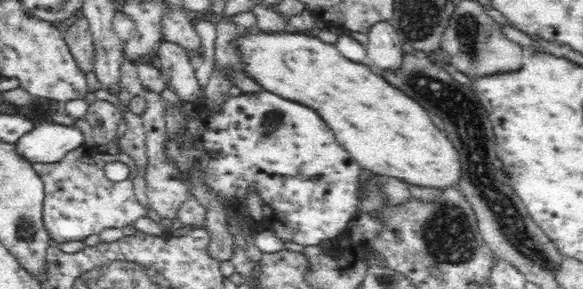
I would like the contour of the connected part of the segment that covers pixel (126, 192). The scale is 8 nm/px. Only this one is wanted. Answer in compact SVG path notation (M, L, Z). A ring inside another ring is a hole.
M76 147L57 163L36 163L35 171L44 179L46 194L44 195L44 227L55 243L65 241L83 241L88 235L99 235L108 231L108 227L136 227L140 219L153 213L140 199L136 198L136 179L140 179L140 163L125 152L109 155L98 152L96 148ZM112 162L126 164L131 173L122 181L106 178L104 166Z

